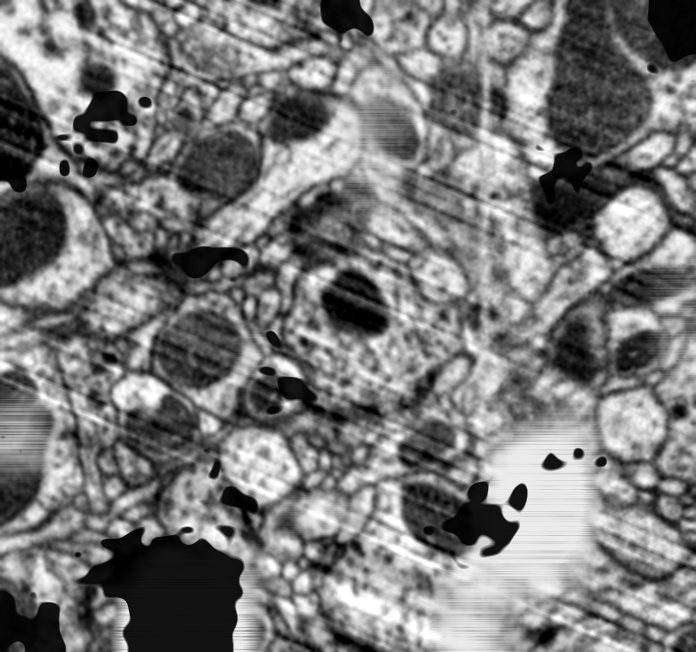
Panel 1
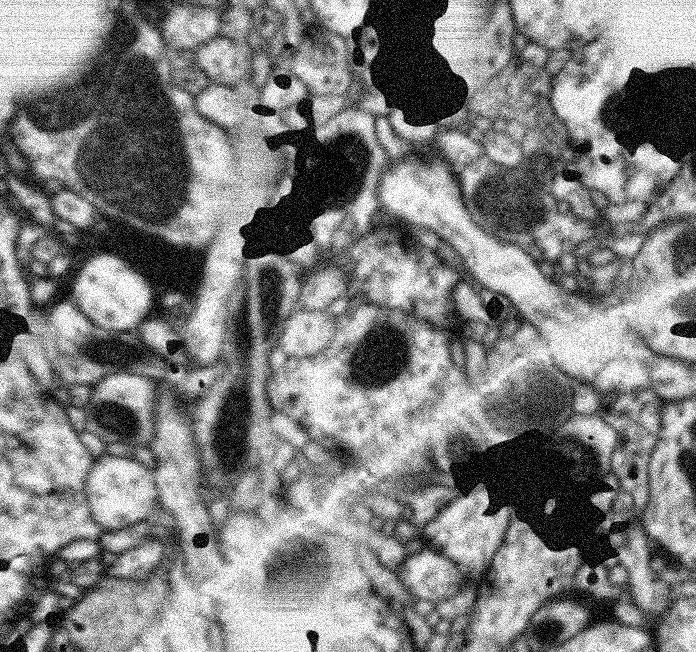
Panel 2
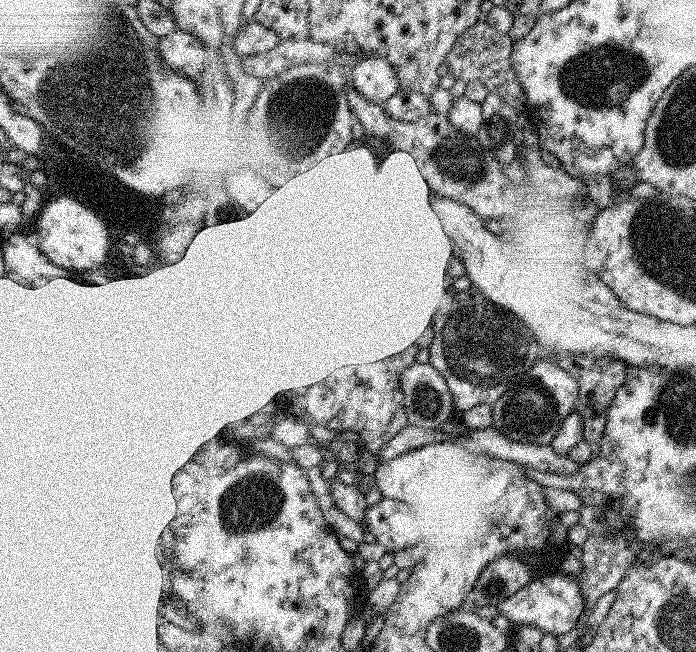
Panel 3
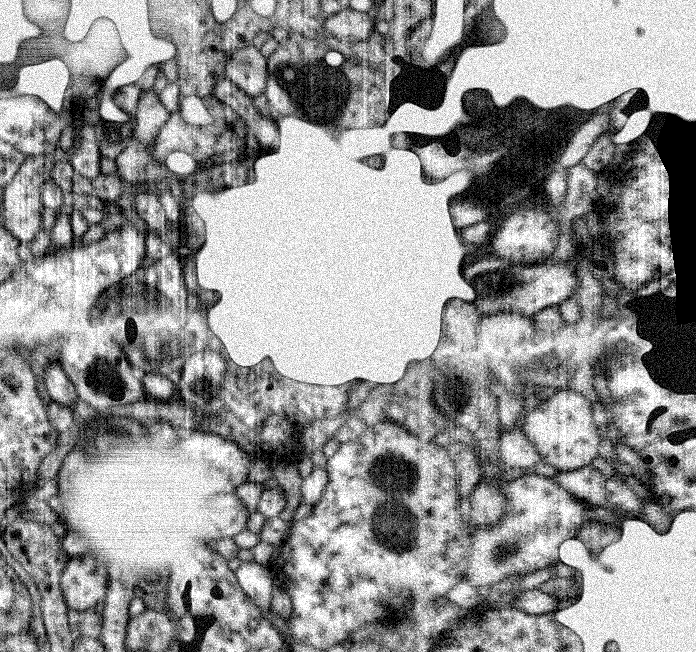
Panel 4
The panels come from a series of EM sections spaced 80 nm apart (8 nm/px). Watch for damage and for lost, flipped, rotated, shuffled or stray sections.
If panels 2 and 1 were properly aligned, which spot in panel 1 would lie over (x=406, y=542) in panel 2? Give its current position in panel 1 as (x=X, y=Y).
(x=329, y=484)

